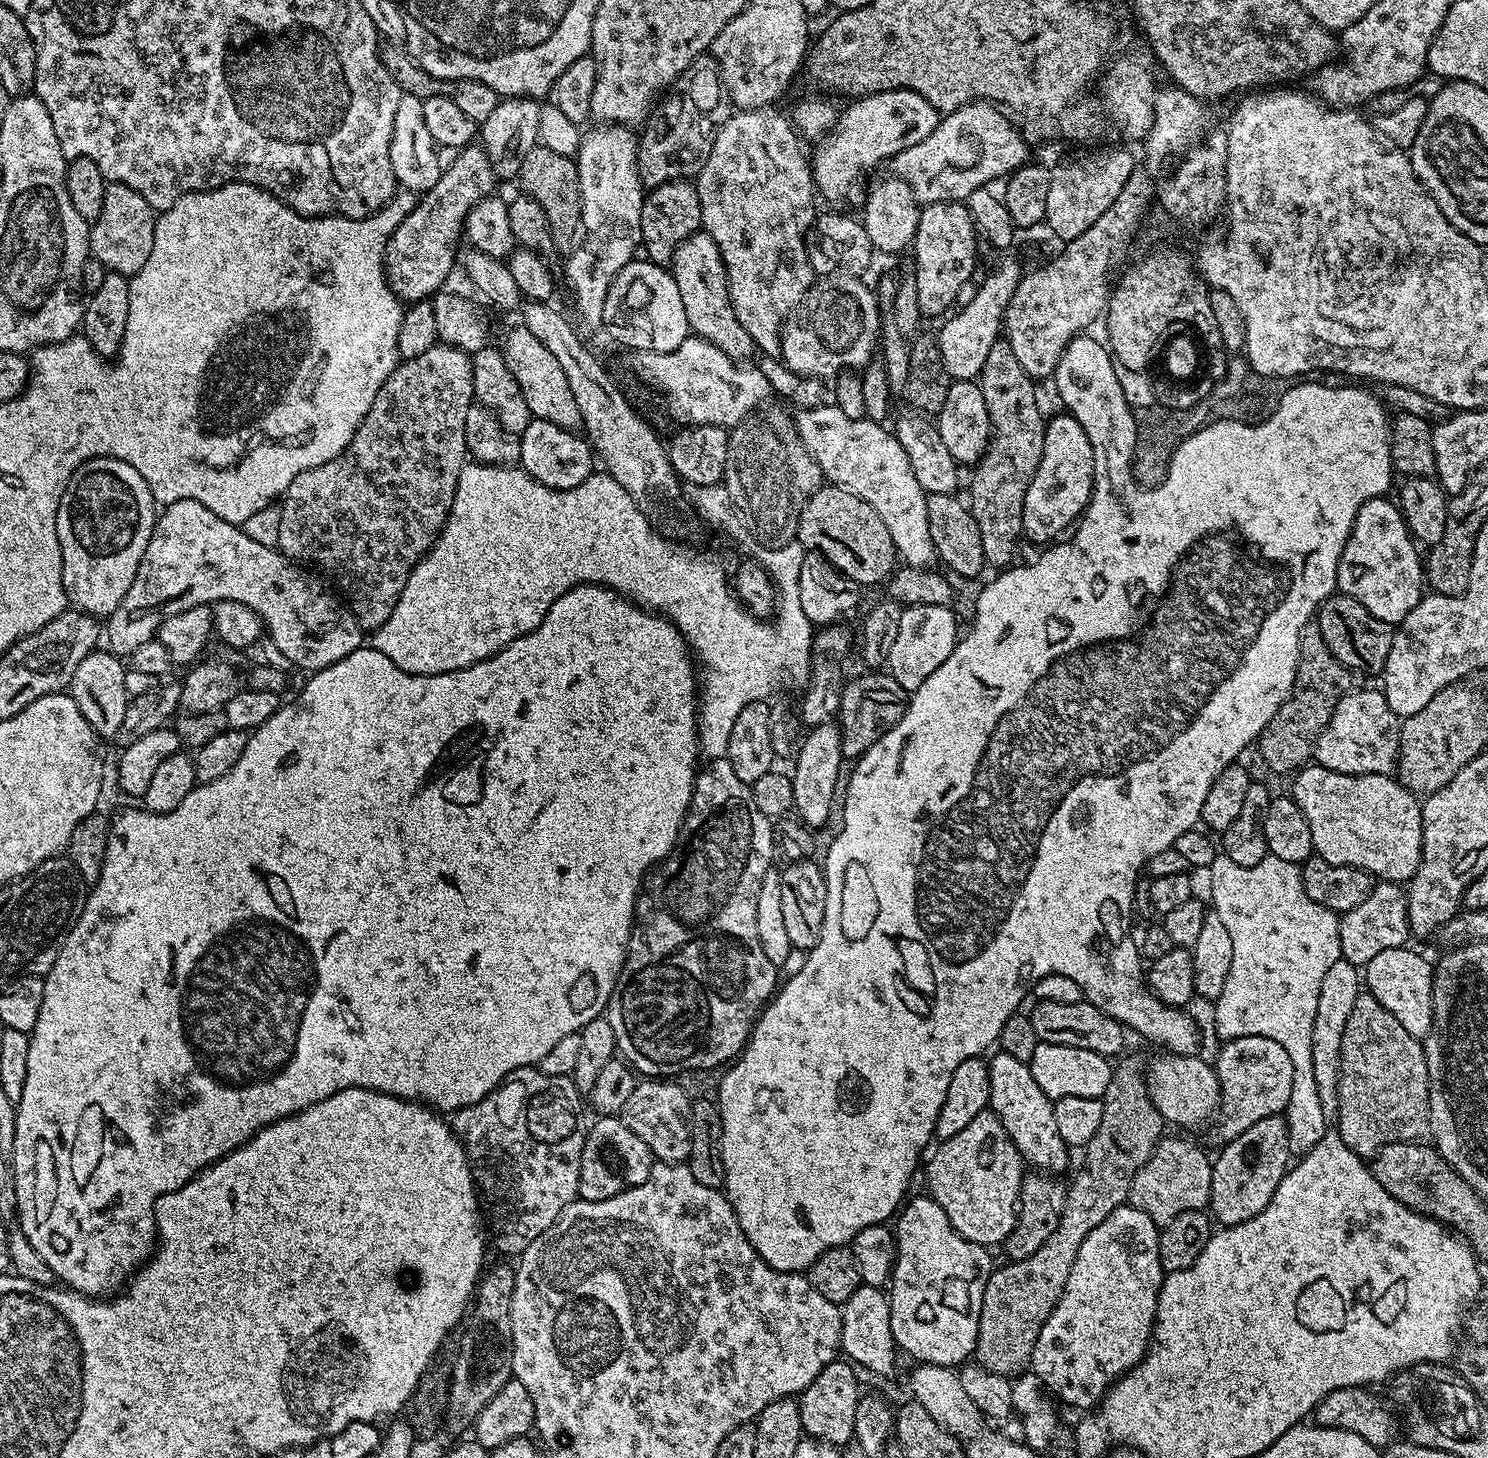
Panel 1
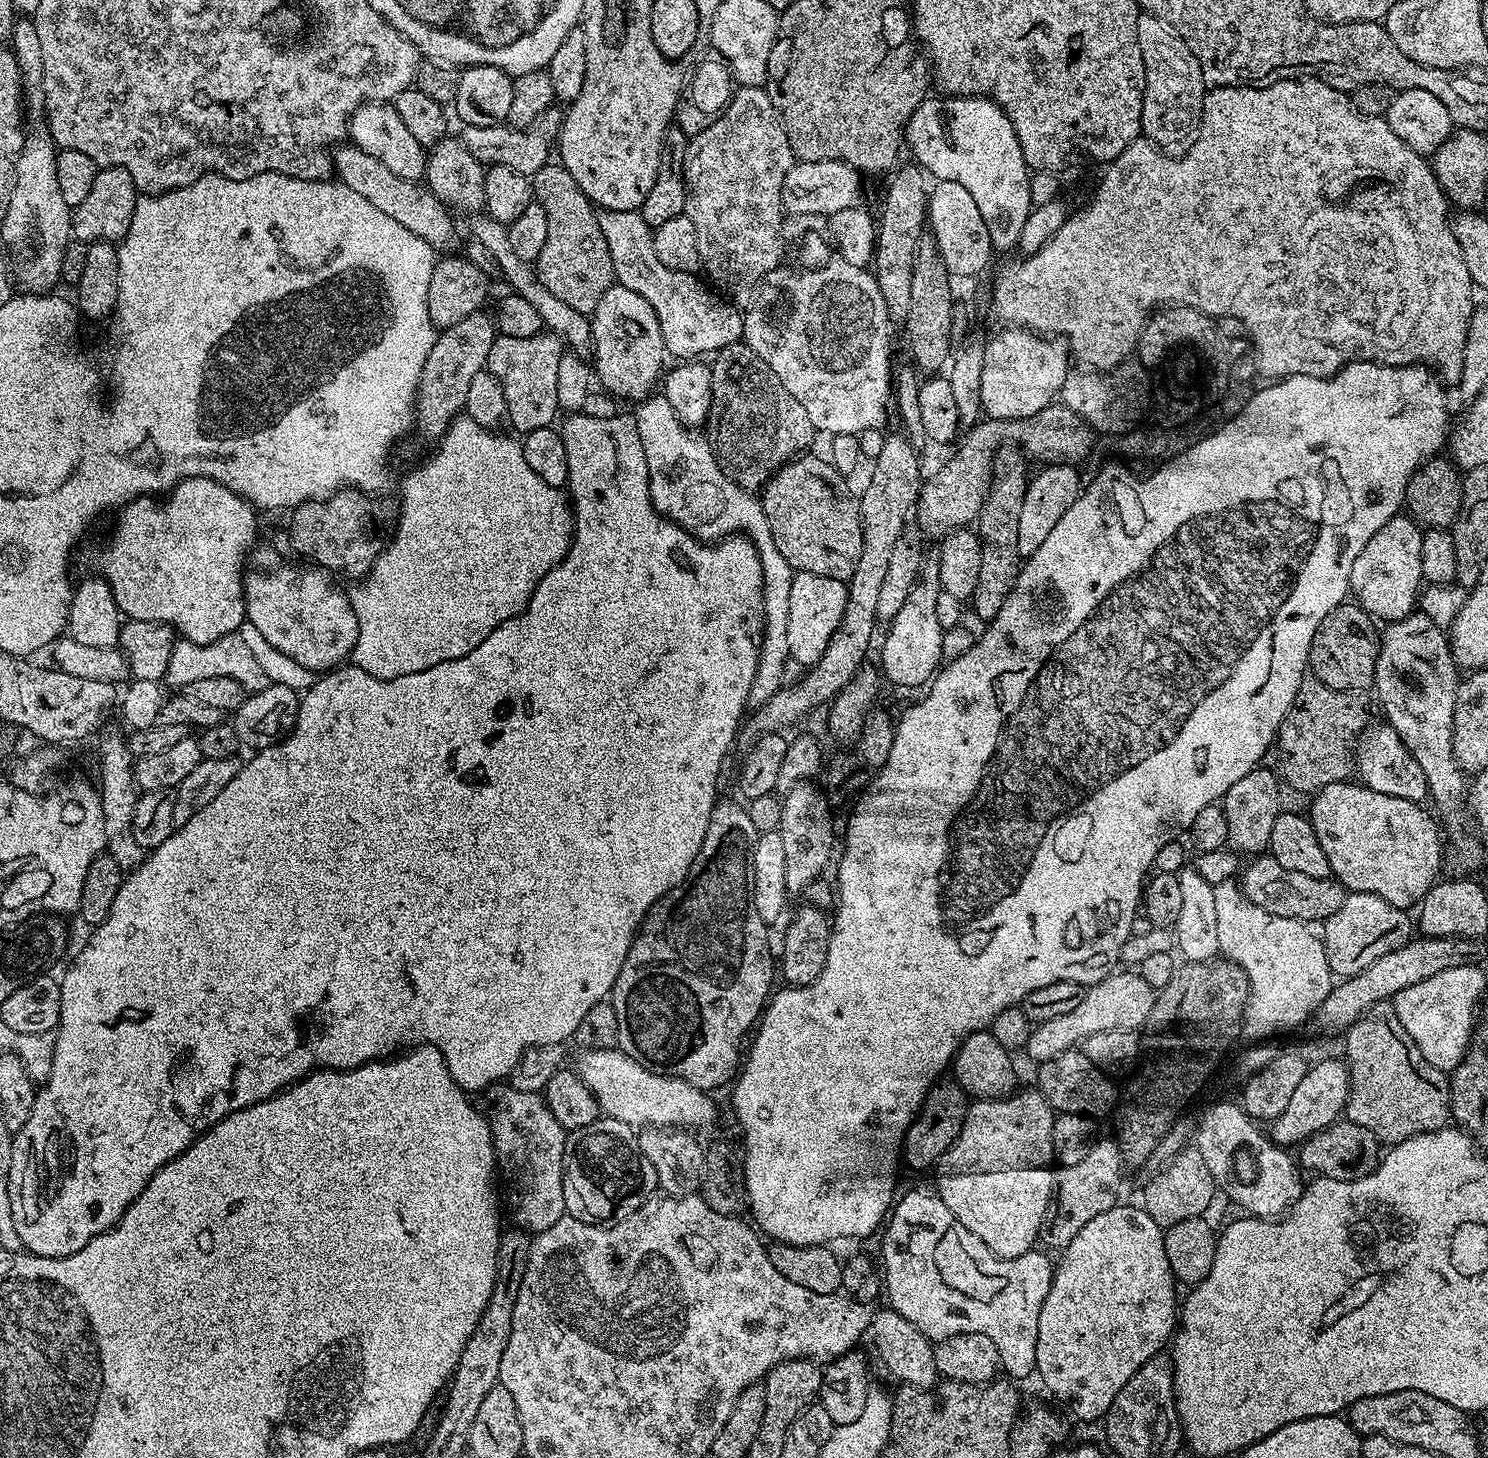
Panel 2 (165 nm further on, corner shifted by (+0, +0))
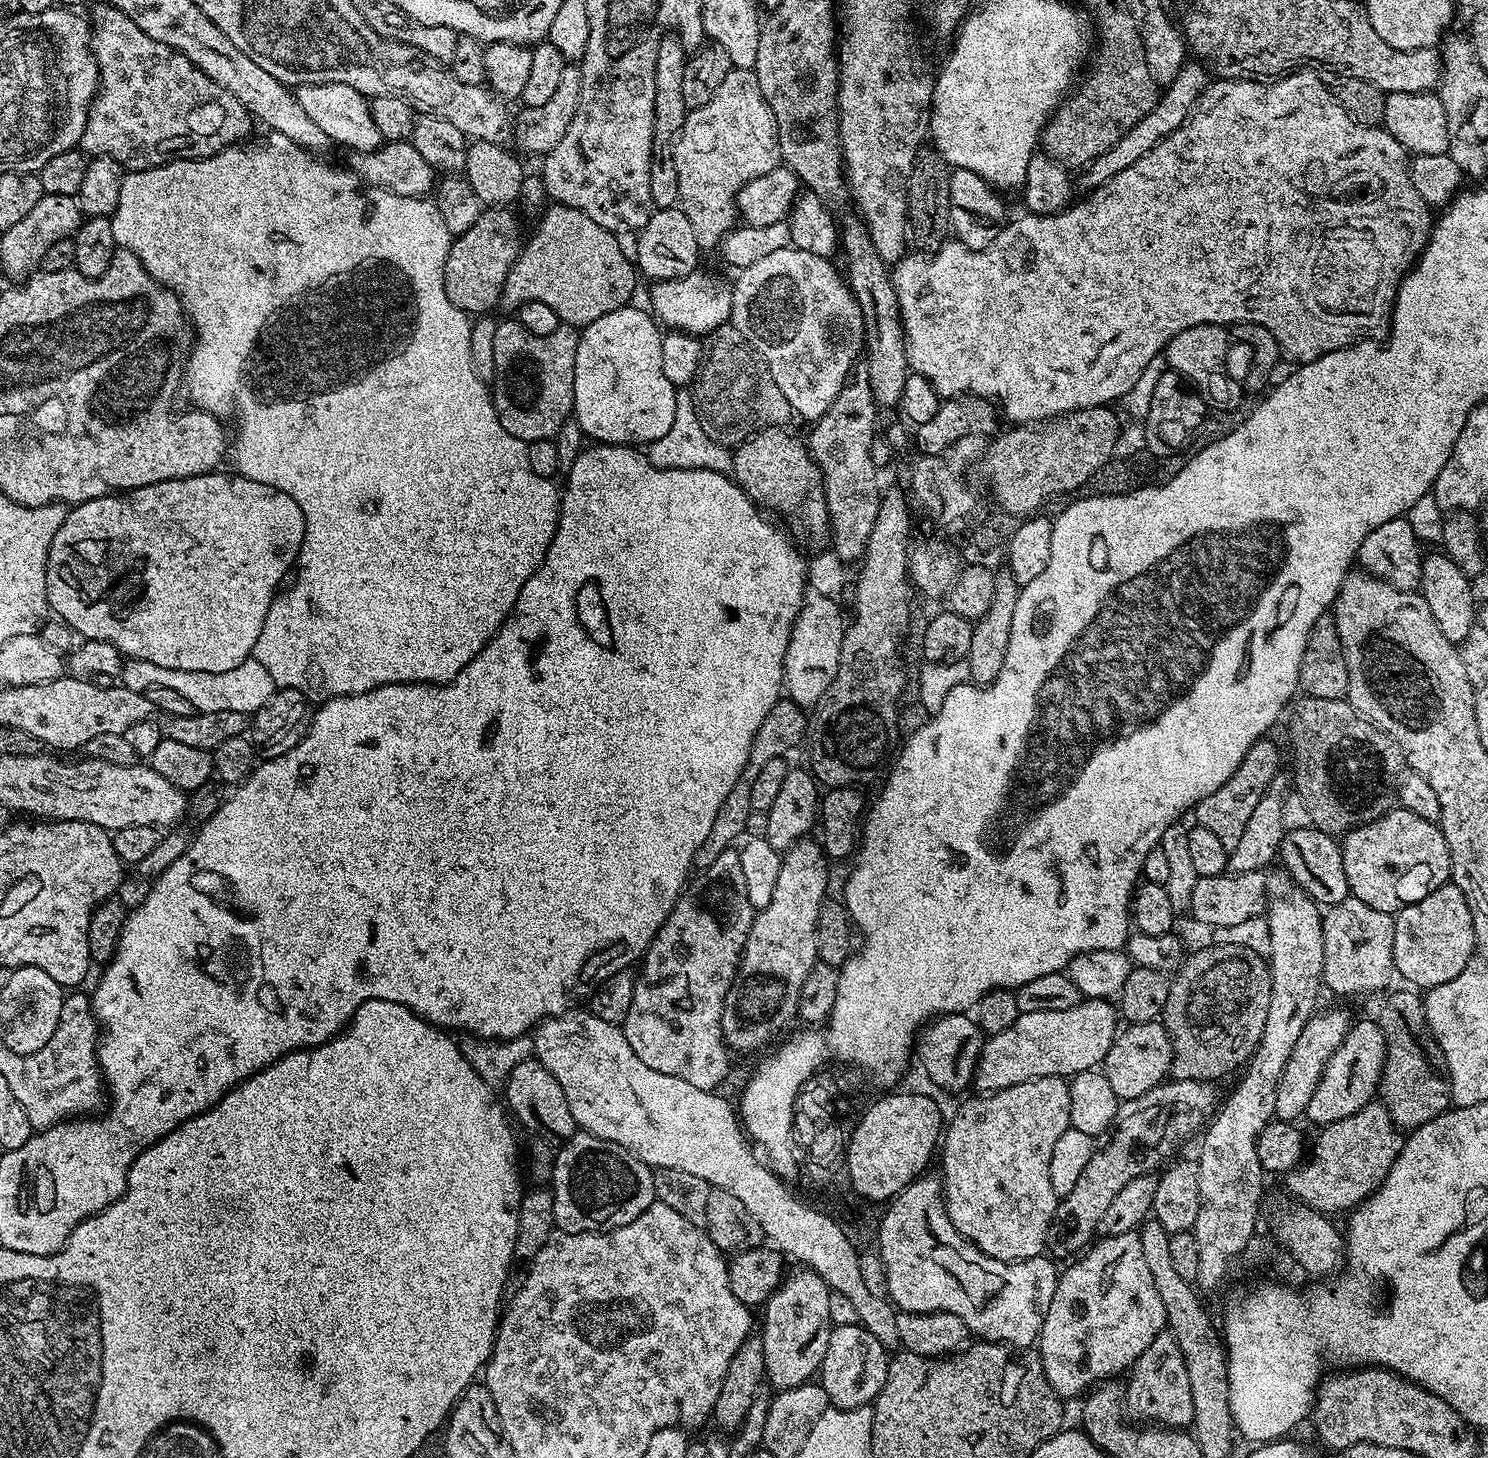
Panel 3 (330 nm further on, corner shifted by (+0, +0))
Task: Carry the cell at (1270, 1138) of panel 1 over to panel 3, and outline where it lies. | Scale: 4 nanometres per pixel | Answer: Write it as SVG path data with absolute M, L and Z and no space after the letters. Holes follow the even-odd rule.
M1357 1019L1346 1034L1342 1046L1338 1046L1330 1062L1326 1062L1326 1070L1322 1072L1322 1078L1314 1090L1314 1098L1310 1098L1307 1119L1312 1119L1316 1126L1323 1126L1338 1122L1338 1118L1350 1118L1350 1114L1358 1114L1358 1110L1377 1099L1385 1062L1386 1042L1379 1023L1375 1019Z

